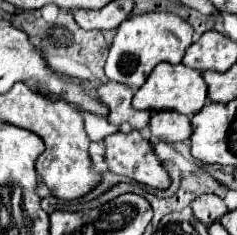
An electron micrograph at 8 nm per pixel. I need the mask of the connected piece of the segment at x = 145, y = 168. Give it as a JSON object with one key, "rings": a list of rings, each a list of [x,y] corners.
{"rings":[[[131,130],[127,134],[111,134],[105,138],[105,146],[105,160],[113,174],[127,176],[157,190],[167,190],[171,186],[169,172],[163,168],[163,162],[155,156],[151,142],[143,138],[141,132]]]}

